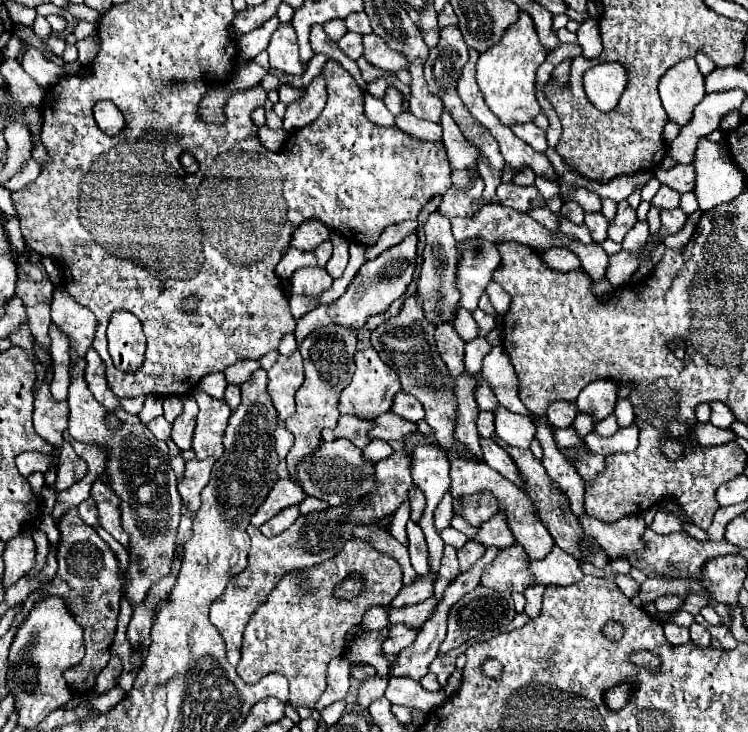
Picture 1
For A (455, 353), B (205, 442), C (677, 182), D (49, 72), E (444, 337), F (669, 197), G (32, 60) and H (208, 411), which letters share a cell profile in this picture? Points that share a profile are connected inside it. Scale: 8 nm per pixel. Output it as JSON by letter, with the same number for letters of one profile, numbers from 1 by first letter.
{"A":1,"B":2,"C":3,"D":4,"E":1,"F":5,"G":4,"H":2}

